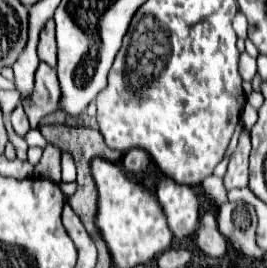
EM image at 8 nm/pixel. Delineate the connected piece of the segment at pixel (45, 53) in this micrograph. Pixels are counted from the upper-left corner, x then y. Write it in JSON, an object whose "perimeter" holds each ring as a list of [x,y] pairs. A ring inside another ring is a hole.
{"perimeter":[[[48,20],[44,30],[40,32],[40,42],[38,42],[38,56],[42,62],[48,66],[56,68],[56,40],[54,40],[54,22]]]}

